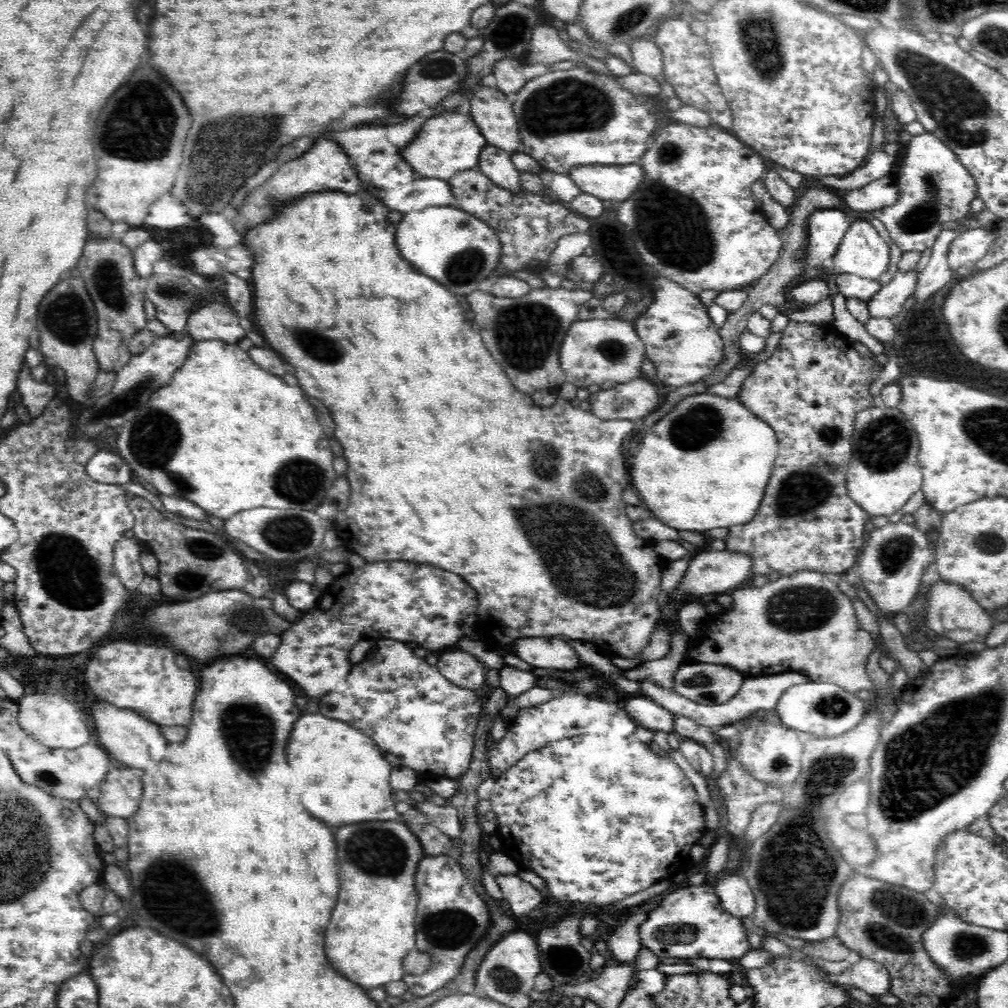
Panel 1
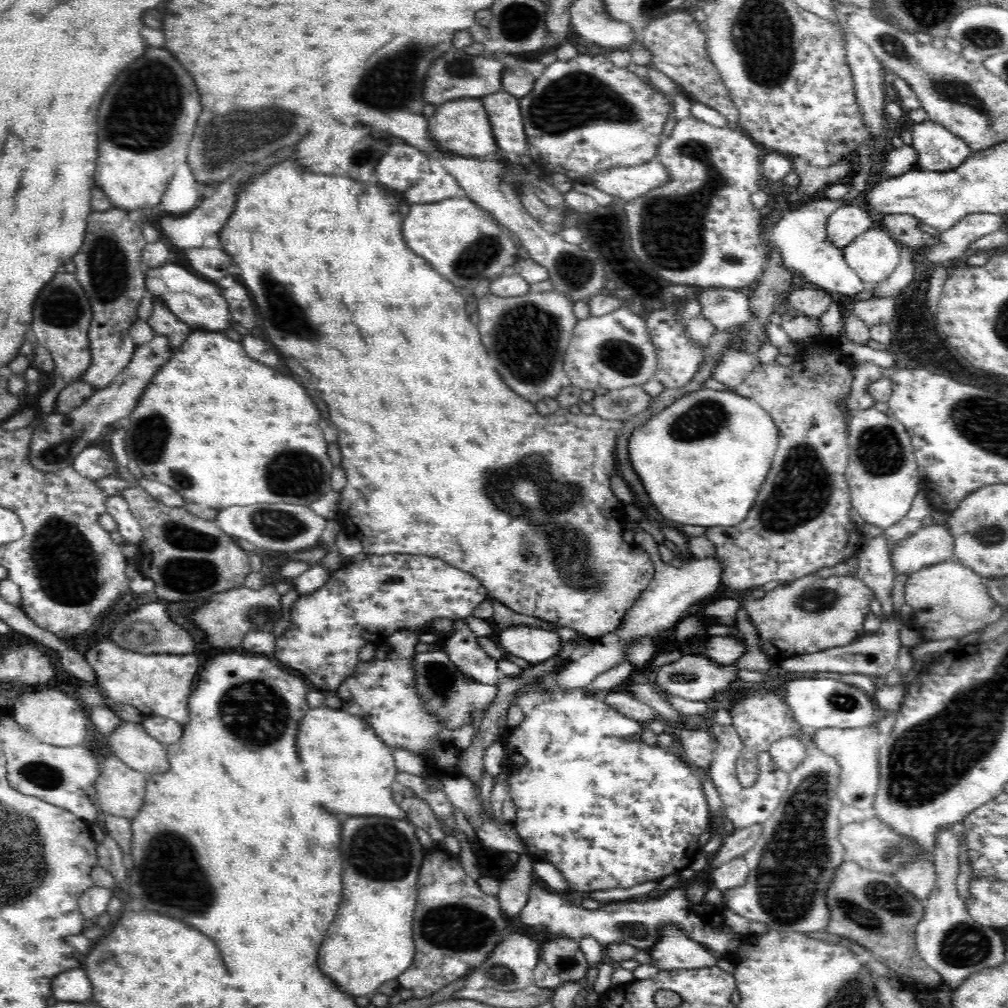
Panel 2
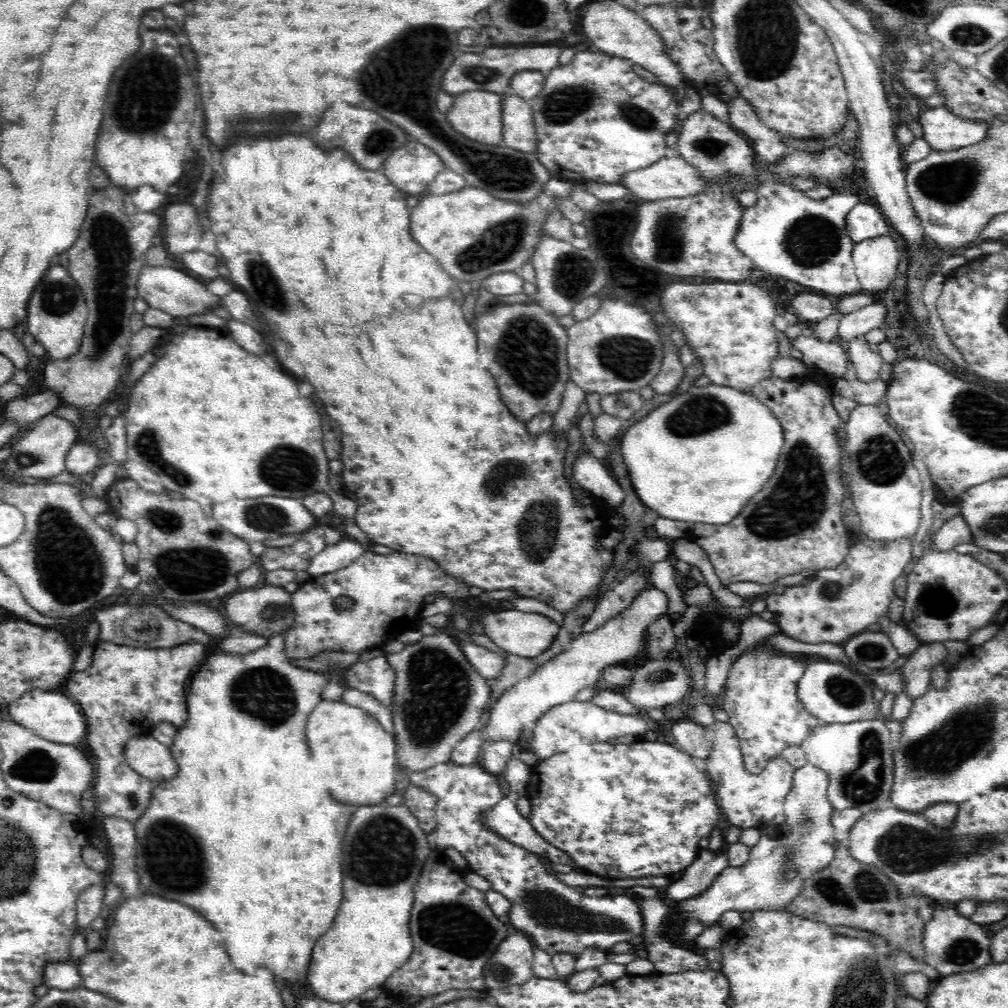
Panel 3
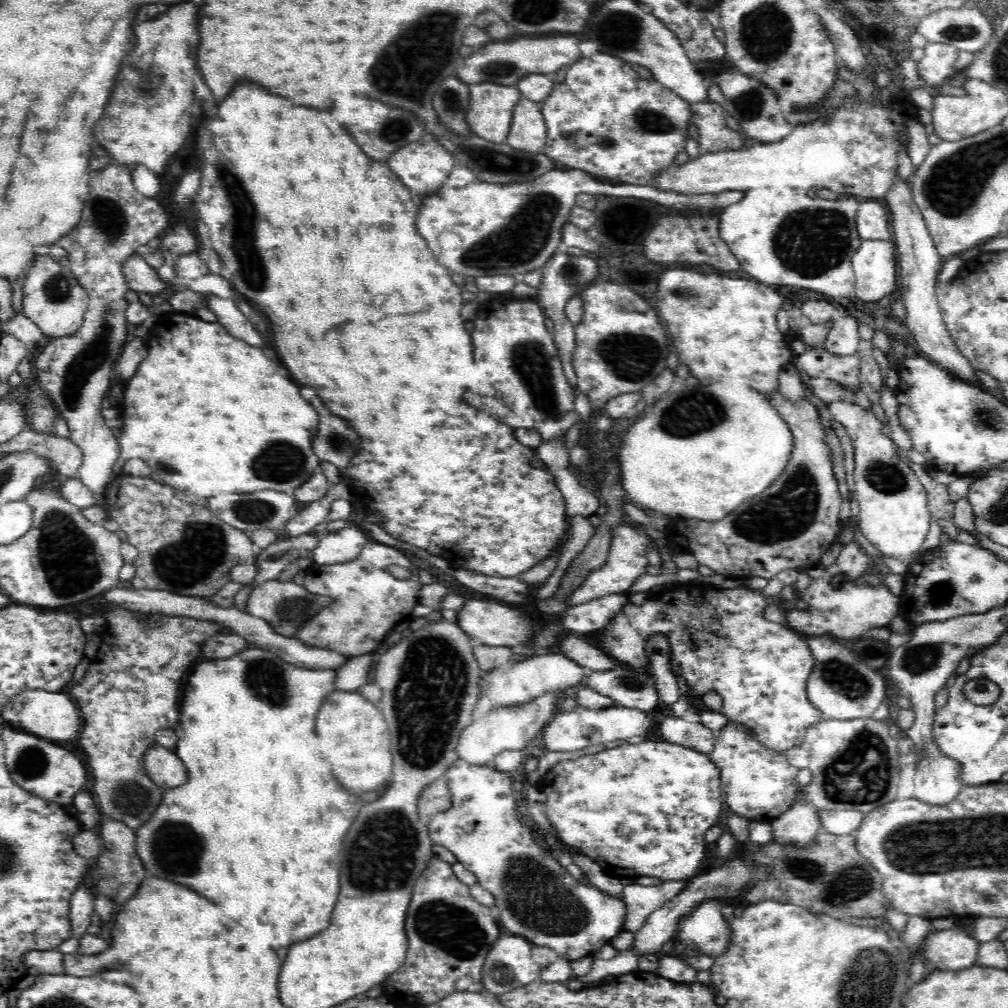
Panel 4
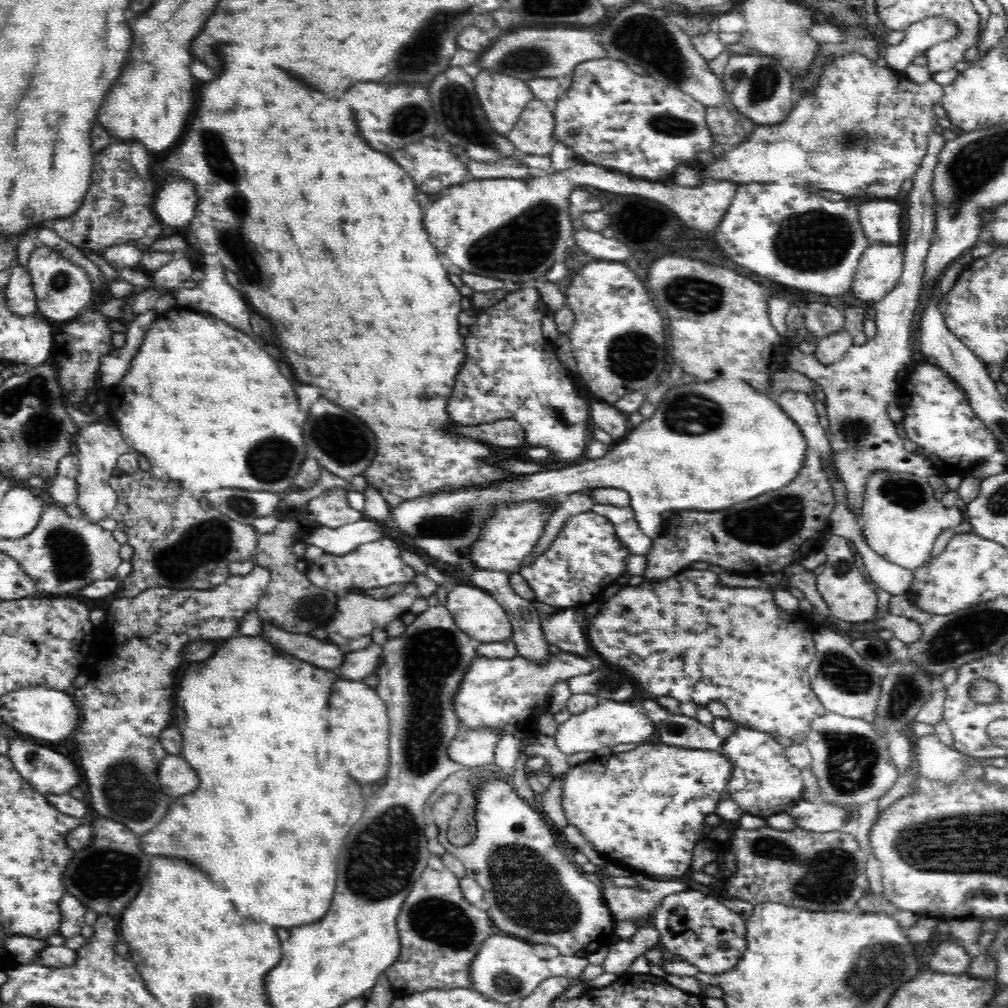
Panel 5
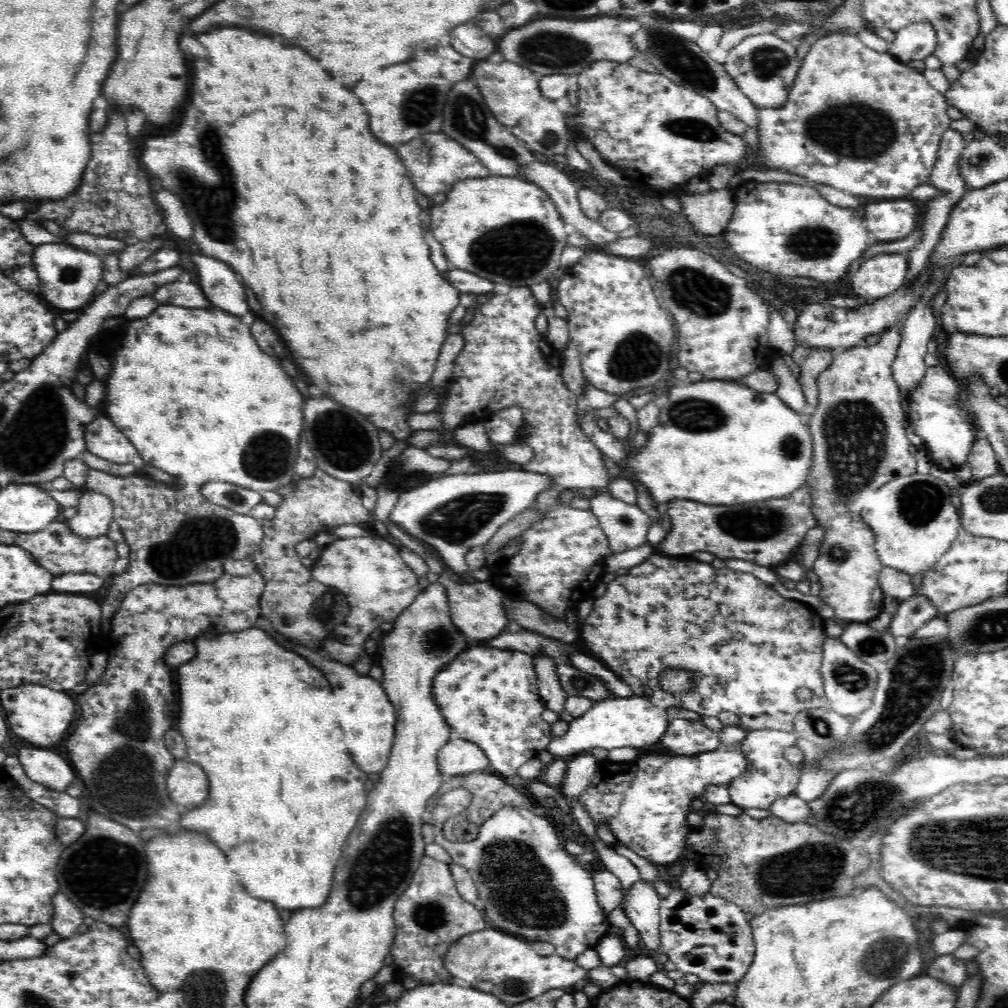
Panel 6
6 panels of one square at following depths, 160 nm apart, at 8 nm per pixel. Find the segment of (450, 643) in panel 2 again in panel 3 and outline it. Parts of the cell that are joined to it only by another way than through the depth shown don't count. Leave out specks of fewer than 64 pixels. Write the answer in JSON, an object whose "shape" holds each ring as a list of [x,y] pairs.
{"shape":[[[460,640],[464,657],[484,678],[496,678],[505,665],[504,655],[475,643]]]}

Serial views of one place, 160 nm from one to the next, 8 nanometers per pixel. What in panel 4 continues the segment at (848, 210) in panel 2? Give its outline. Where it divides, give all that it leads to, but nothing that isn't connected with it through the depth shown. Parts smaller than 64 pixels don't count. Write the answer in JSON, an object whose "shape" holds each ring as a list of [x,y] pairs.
{"shape":[[[862,202],[855,216],[857,232],[864,240],[889,240],[891,216],[883,202]]]}

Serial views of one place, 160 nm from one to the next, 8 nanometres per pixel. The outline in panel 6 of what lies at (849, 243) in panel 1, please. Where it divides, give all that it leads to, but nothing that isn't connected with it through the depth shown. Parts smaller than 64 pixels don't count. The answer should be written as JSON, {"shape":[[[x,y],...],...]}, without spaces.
{"shape":[[[904,253],[872,256],[851,273],[851,288],[855,296],[882,299],[904,285],[908,274],[908,257]]]}

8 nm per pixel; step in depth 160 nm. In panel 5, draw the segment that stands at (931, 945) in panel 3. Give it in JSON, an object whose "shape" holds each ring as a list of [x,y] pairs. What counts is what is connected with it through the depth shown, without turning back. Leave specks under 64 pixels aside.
{"shape":[[[944,942],[930,960],[930,968],[944,974],[960,974],[967,970],[971,962],[962,944]]]}

